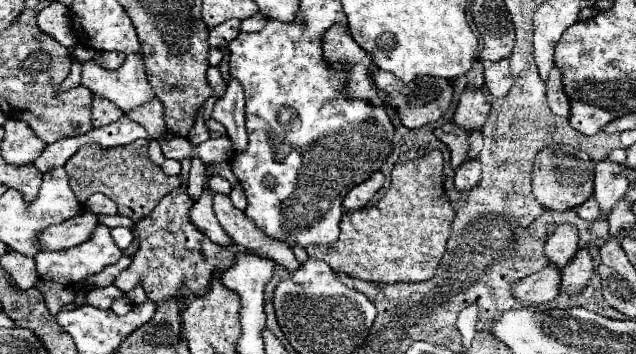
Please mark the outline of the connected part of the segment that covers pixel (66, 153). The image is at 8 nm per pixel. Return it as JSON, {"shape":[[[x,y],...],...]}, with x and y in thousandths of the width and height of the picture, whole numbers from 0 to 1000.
{"shape":[[[138,379],[132,384],[113,384],[113,390],[101,390],[101,395],[91,395],[85,407],[75,407],[69,418],[69,429],[60,441],[60,452],[53,458],[53,469],[69,492],[75,480],[85,480],[85,475],[94,475],[101,469],[113,435],[129,412],[129,407],[138,407],[142,390]]]}

